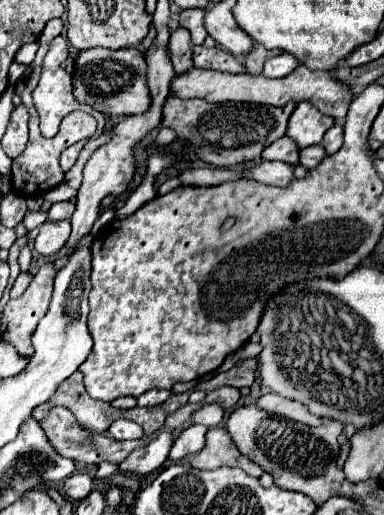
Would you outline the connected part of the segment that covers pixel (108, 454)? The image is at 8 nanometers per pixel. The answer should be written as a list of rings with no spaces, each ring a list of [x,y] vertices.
[[[54,407],[50,411],[50,415],[40,425],[42,425],[42,429],[48,435],[48,439],[52,441],[52,445],[56,447],[56,451],[60,455],[64,455],[68,459],[74,459],[78,463],[86,463],[86,465],[96,465],[96,463],[102,463],[102,461],[120,465],[122,461],[126,461],[130,451],[134,451],[138,447],[144,447],[146,443],[150,443],[150,439],[156,437],[156,435],[150,435],[150,437],[142,437],[140,441],[116,441],[116,439],[110,439],[106,435],[100,435],[100,439],[94,439],[94,433],[84,431],[78,425],[78,421],[74,419],[74,415],[68,409],[64,409],[64,407]]]

